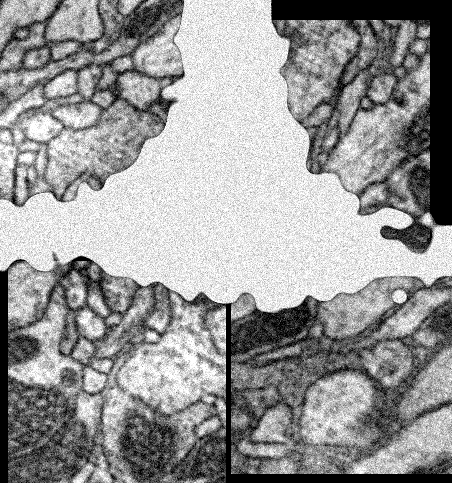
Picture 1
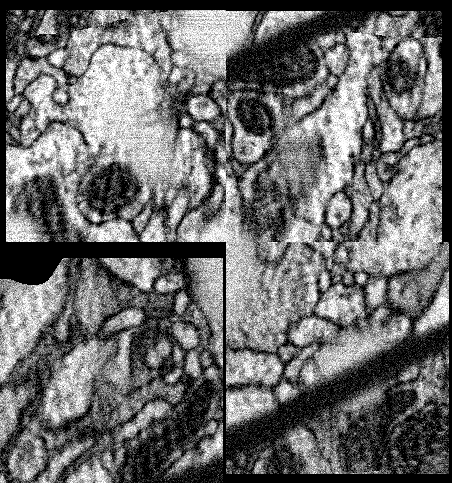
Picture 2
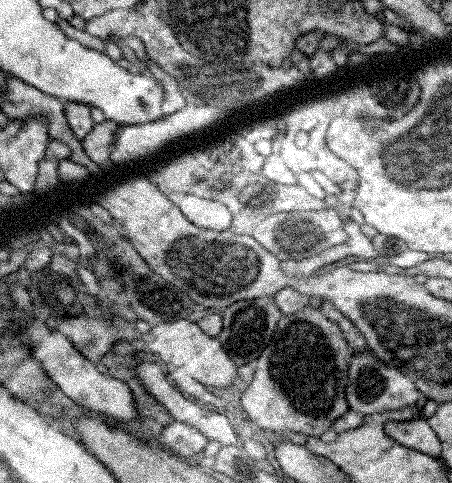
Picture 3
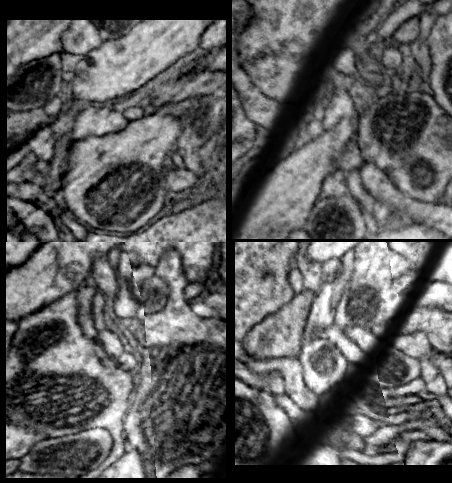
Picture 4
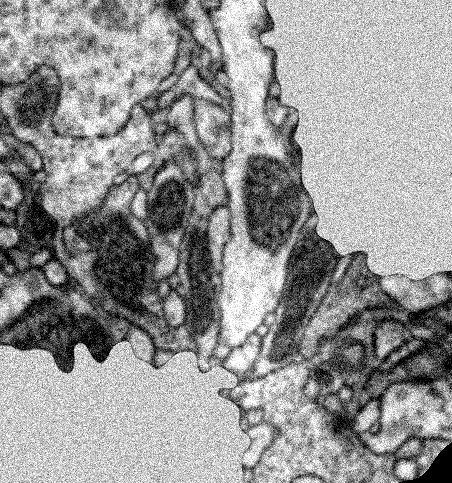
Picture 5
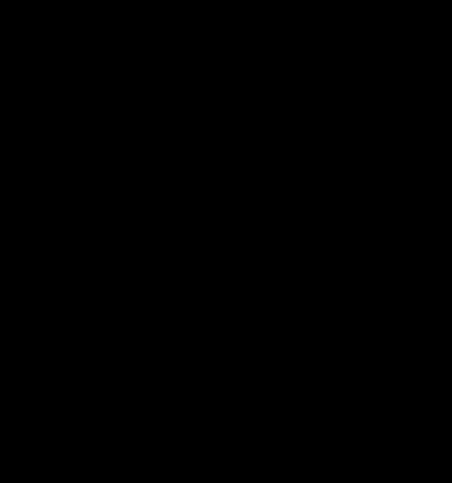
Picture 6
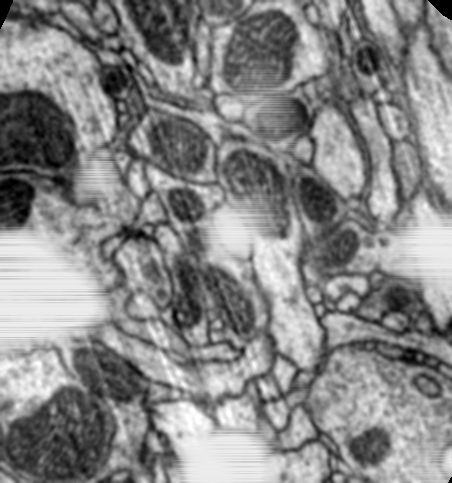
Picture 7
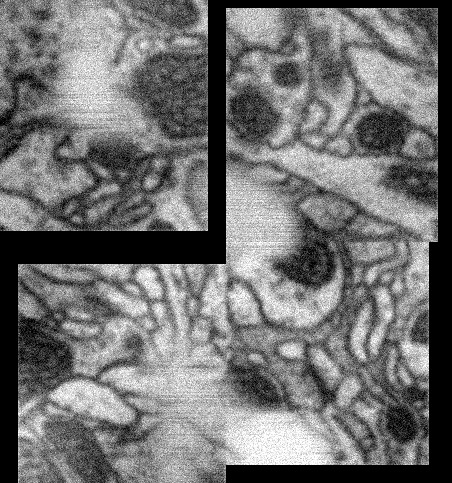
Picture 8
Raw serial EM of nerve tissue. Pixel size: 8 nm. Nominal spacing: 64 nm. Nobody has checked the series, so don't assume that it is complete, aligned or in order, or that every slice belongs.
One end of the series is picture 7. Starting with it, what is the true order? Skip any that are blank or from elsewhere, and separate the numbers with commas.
7, 3, 2, 1, 5, 8, 4

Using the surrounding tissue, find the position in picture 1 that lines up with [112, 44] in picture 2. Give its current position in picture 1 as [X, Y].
[159, 416]

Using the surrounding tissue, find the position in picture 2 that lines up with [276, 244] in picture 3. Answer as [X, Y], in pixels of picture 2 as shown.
[396, 57]

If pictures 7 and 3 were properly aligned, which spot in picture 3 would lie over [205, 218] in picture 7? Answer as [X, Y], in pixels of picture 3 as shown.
[234, 202]

